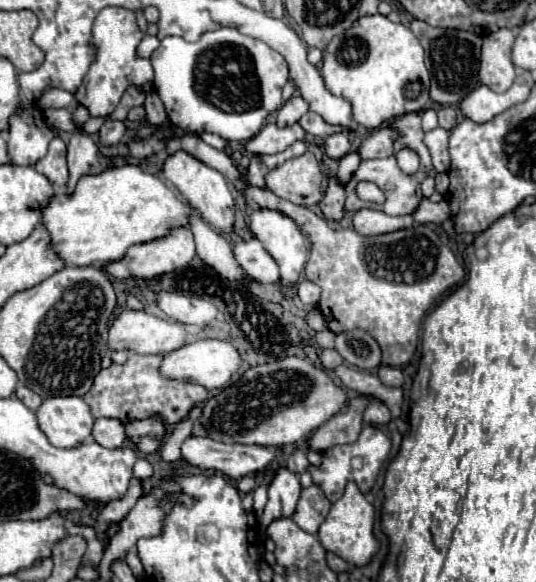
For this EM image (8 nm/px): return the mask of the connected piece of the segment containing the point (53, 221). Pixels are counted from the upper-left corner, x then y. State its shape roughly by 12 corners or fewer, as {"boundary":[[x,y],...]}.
{"boundary":[[128,164],[42,210],[66,264],[120,260],[188,226],[164,180]]}

